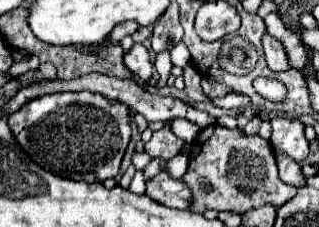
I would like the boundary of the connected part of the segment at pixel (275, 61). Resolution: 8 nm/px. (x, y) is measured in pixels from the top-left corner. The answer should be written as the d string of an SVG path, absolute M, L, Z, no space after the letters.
M268 33L262 37L262 47L264 47L264 55L266 55L266 63L268 67L274 71L274 73L282 73L286 69L290 69L290 63L288 63L288 57L286 57L286 47L270 37Z

